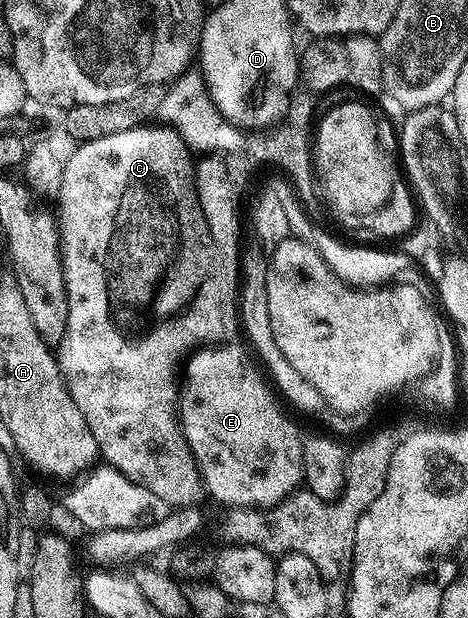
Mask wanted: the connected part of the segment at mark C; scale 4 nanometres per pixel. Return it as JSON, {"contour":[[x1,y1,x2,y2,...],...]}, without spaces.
{"contour":[[160,122,152,125,153,128,141,126,134,130,122,130,122,134,110,134,107,138,94,138,77,143,74,154,70,154,70,162,66,162,66,170,62,170,62,186,57,195,60,197,56,200,57,208,54,208,54,212,58,217,60,230,60,259,64,262,68,317,66,334,58,346,56,361,60,364,60,372,70,390,70,398,74,398,82,418,86,418,86,426,90,426,90,434,94,434,99,459,126,474,130,482,138,482,138,486,146,486,146,490,158,494,158,498,162,498,162,502,166,502,173,509,180,509,198,505,200,499,205,499,206,493,204,481,200,479,200,472,192,461,178,423,178,376,177,373,175,376,172,367,176,360,182,360,201,346,215,345,223,337,220,335,224,332,224,307,231,300,233,303,234,288,232,292,232,284,224,273,223,262,220,261,223,260,222,254,216,248,214,238,210,238,208,223,196,197,194,156,188,143,174,127]]}

